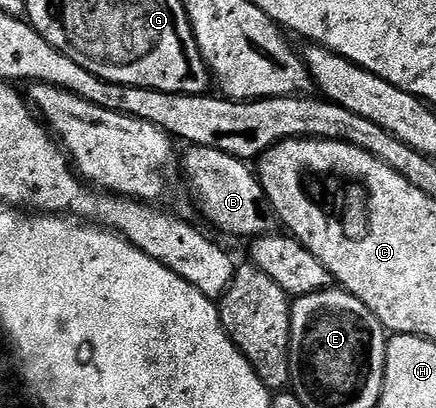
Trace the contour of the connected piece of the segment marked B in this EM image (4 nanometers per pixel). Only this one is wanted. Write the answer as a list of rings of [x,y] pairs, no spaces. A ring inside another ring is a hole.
[[[190,146],[183,157],[183,173],[204,215],[223,233],[254,239],[280,228],[279,212],[263,190],[256,170],[246,161],[213,147]]]

